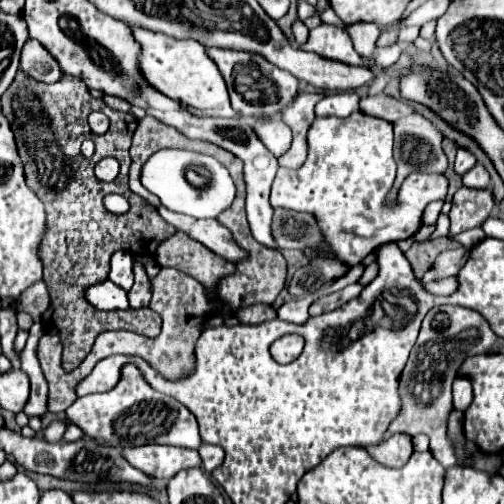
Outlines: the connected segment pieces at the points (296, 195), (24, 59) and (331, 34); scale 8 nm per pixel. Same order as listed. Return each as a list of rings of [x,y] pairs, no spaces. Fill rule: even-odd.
[[[361,111],[351,113],[345,119],[317,117],[309,129],[307,141],[309,157],[299,169],[279,167],[271,191],[271,207],[317,213],[317,221],[325,239],[331,239],[331,245],[335,245],[335,255],[351,267],[361,263],[379,245],[413,237],[421,227],[421,215],[425,207],[431,201],[443,201],[447,197],[449,183],[443,173],[411,173],[409,179],[405,179],[405,185],[401,185],[395,201],[387,203],[387,195],[395,179],[393,125],[389,121],[365,115]]]
[[[29,39],[21,51],[21,69],[29,77],[43,83],[57,83],[63,77],[63,71],[57,67],[53,55],[49,55],[49,51],[45,51],[45,47],[33,39]]]
[[[319,25],[309,31],[309,39],[301,45],[305,51],[313,51],[325,59],[341,61],[345,65],[363,65],[363,57],[353,49],[353,43],[345,29],[333,25]]]

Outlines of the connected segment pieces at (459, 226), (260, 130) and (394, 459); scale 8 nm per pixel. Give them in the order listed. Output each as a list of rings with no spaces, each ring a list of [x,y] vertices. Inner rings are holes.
[[[461,187],[453,197],[453,207],[449,211],[451,217],[451,235],[461,231],[481,227],[481,223],[491,215],[495,207],[491,189],[467,189]]]
[[[271,119],[271,121],[257,121],[257,135],[263,141],[263,145],[275,155],[281,157],[291,143],[291,129],[279,121],[279,119]]]
[[[395,433],[387,441],[383,441],[381,445],[367,447],[367,451],[381,465],[391,467],[391,469],[399,469],[409,461],[409,457],[413,453],[413,445],[411,445],[411,437],[409,435]]]

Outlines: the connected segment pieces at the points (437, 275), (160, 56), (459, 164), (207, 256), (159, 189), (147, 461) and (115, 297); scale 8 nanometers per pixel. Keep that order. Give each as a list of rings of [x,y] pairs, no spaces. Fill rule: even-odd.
[[[465,247],[443,251],[441,255],[437,255],[437,259],[433,261],[433,269],[429,269],[423,279],[441,279],[441,277],[457,275],[467,259],[469,259],[469,249]]]
[[[129,25],[133,39],[141,47],[137,65],[141,65],[141,75],[157,91],[167,95],[173,101],[179,101],[197,117],[233,117],[237,115],[229,103],[229,93],[217,65],[205,53],[205,47],[195,39],[173,39],[155,31],[145,31],[137,25]]]
[[[459,149],[459,151],[457,151],[457,159],[455,159],[455,167],[453,167],[455,173],[457,173],[457,175],[465,175],[473,165],[475,165],[475,157],[473,157],[471,153]]]
[[[177,231],[157,247],[157,263],[161,267],[175,267],[183,273],[189,273],[211,291],[217,287],[221,277],[235,271],[233,263],[213,255],[213,251],[187,237],[183,231]]]
[[[163,149],[151,155],[141,169],[141,185],[157,195],[167,209],[197,219],[217,217],[235,197],[235,185],[229,171],[215,157],[185,149]]]
[[[145,445],[123,449],[125,459],[149,477],[169,481],[177,471],[201,467],[201,457],[193,449],[167,447],[167,445]]]
[[[101,281],[97,285],[89,285],[85,289],[85,299],[93,305],[99,307],[101,311],[113,311],[113,309],[127,309],[127,291],[117,287],[113,281]]]

